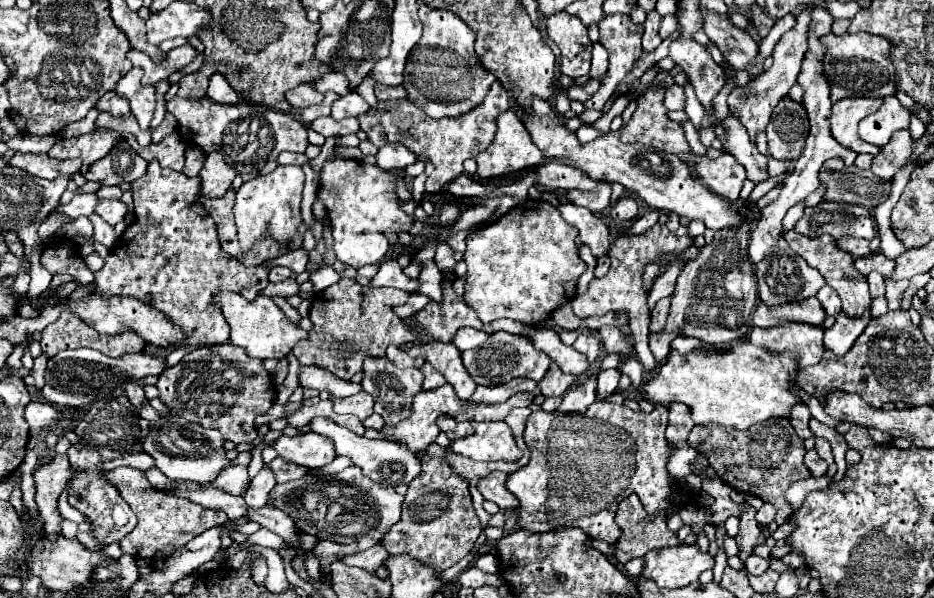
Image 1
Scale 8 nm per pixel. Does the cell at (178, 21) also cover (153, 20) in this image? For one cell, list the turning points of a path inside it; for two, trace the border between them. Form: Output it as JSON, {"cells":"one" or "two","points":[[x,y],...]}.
{"cells":"one","points":[[165,17]]}

